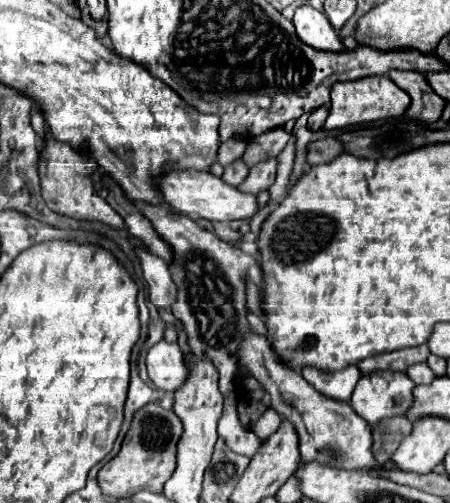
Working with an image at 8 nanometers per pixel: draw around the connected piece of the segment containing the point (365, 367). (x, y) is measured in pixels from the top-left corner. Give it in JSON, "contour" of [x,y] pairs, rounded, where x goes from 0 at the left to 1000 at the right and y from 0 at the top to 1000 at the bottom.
{"contour":[[[929,686],[929,690],[907,690],[907,694],[884,694],[876,702],[844,702],[813,710],[796,718],[796,734],[804,746],[818,746],[840,734],[871,734],[871,738],[902,738],[911,726],[947,718],[956,706],[951,686]]]}

